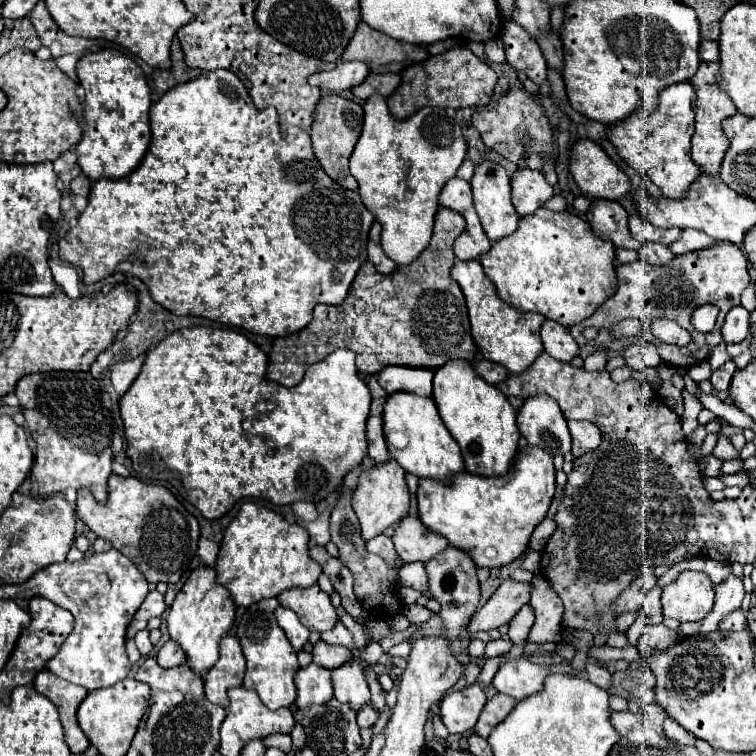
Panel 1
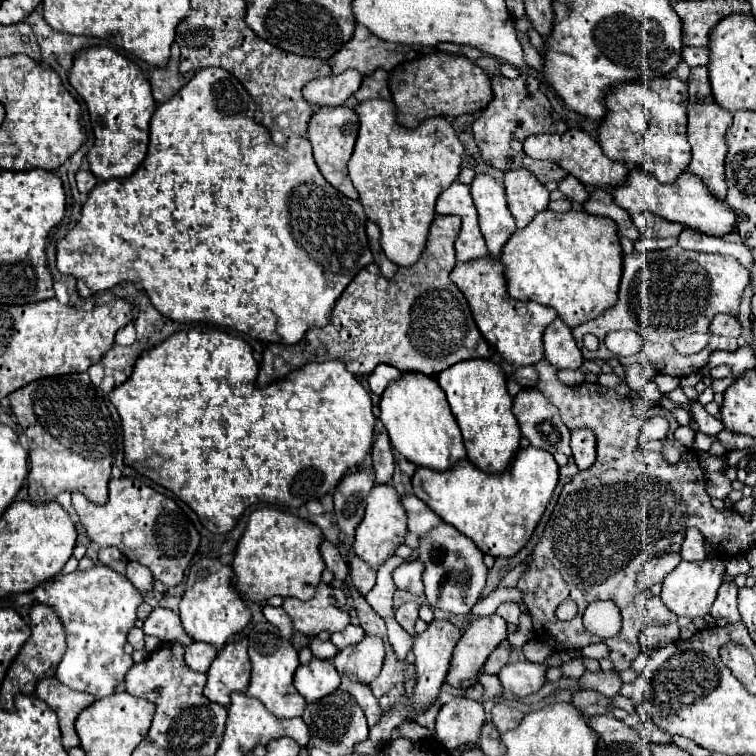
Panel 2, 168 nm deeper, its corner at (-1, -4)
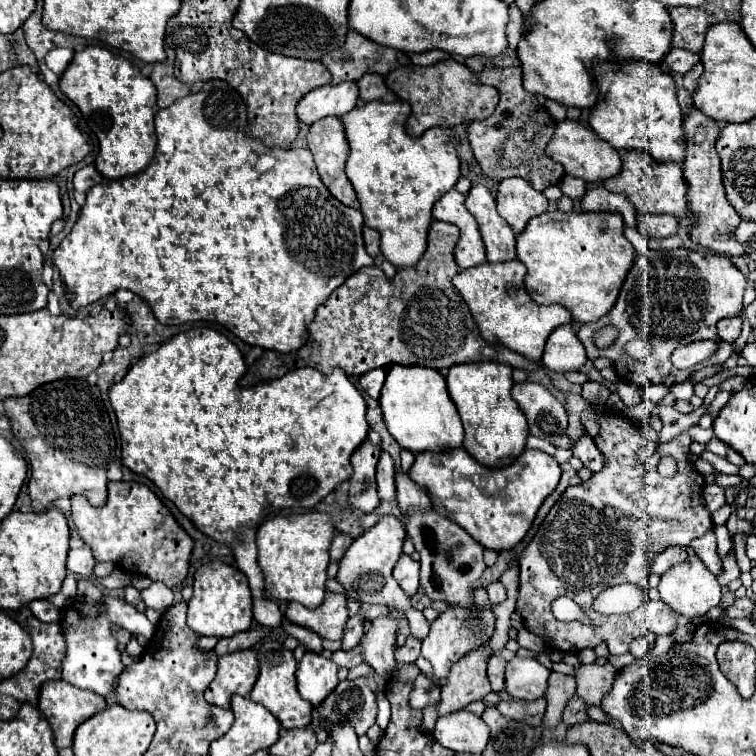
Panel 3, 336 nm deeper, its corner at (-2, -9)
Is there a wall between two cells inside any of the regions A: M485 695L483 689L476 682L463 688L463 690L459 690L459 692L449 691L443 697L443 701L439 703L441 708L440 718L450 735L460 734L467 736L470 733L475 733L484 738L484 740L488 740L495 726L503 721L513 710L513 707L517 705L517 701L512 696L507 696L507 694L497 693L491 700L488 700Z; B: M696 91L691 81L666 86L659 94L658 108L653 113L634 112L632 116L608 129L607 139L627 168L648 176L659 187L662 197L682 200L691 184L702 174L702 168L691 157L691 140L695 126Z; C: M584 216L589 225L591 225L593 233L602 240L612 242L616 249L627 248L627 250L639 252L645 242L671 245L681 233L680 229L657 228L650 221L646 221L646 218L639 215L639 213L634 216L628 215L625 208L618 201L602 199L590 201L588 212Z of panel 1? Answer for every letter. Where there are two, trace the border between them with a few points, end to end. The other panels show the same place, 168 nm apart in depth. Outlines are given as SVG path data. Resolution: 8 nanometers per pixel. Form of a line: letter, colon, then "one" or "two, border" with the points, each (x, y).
A: two, border (487, 699), (472, 727), (472, 732)
B: one
C: two, border (630, 216), (627, 219), (629, 232), (642, 244)

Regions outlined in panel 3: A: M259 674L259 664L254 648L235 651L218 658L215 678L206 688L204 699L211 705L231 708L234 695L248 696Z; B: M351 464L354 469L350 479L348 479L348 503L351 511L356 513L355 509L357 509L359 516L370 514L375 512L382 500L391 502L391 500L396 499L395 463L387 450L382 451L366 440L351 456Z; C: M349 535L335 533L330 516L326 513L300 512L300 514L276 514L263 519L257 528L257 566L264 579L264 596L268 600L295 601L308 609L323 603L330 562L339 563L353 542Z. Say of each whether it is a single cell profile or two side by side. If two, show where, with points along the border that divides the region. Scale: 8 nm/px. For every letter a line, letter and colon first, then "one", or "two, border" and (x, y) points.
A: one
B: two, border (382, 451), (379, 454), (375, 467), (376, 489), (382, 499)
C: two, border (335, 533), (328, 548), (330, 561)

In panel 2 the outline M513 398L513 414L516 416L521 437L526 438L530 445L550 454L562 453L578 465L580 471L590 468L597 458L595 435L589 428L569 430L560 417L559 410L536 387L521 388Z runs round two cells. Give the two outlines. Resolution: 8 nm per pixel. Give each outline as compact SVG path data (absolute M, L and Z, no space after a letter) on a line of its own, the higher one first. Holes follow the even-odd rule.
M536 387L521 389L513 398L512 408L513 414L519 422L521 437L526 438L530 445L535 448L546 450L550 454L562 453L572 459L572 449L570 449L571 431L564 425L558 408Z
M589 428L571 430L570 449L571 460L578 465L580 471L590 468L597 458L595 435Z

